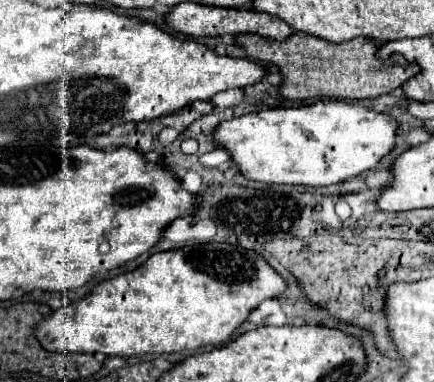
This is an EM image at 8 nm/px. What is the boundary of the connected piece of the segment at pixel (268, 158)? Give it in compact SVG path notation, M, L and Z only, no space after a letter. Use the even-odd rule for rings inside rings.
M319 100L309 106L269 108L245 114L241 118L225 120L215 128L213 140L217 148L225 148L229 152L239 172L249 180L265 184L291 184L291 186L329 186L375 168L381 156L393 150L395 134L397 124L393 118L385 114L341 100Z

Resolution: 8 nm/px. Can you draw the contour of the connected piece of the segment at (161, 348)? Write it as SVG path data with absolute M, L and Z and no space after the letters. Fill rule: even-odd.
M219 242L183 246L151 254L139 268L99 282L83 300L53 310L47 318L43 318L35 328L35 336L47 352L85 352L105 356L169 354L219 346L229 340L235 328L245 322L255 306L279 296L285 288L285 280L253 250Z

